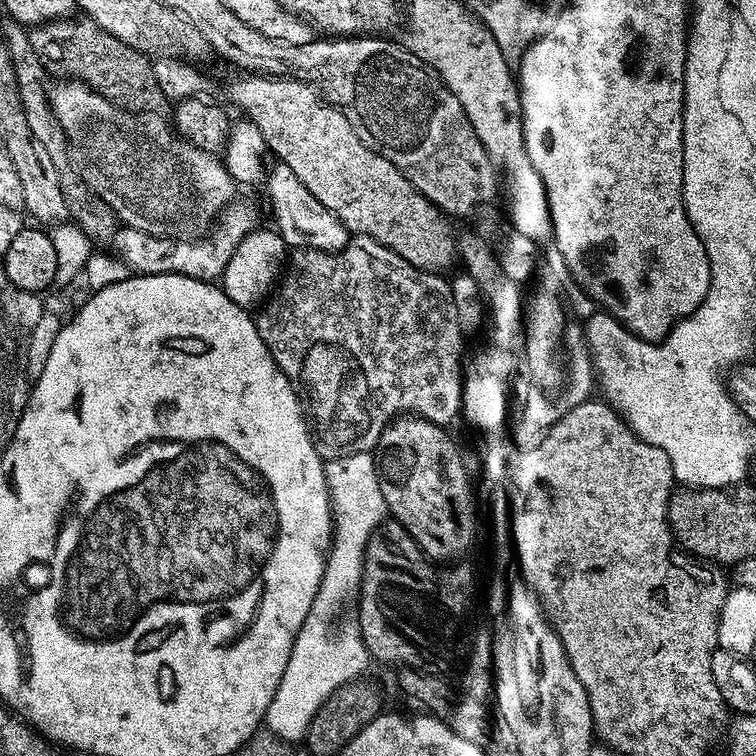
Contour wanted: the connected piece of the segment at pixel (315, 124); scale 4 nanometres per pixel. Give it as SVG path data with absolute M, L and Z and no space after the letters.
M248 74L240 79L244 80L238 81L237 84L234 85L232 88L232 100L234 103L237 104L238 107L241 108L242 111L244 111L242 112L243 115L247 117L247 119L251 120L254 126L258 126L258 128L261 130L262 138L265 139L265 146L267 148L267 151L271 153L272 156L273 154L276 155L275 159L279 161L279 163L290 166L290 170L294 170L294 178L298 178L298 182L302 182L302 186L306 186L306 190L310 190L310 194L314 194L314 198L318 198L318 202L322 202L322 206L326 206L326 210L330 210L331 212L333 212L333 214L336 215L336 217L339 218L345 226L347 226L349 233L355 234L357 236L368 236L371 240L378 241L379 244L381 244L382 246L386 246L390 250L394 250L394 254L398 254L406 262L410 262L415 268L420 268L423 272L435 272L437 274L440 274L445 271L443 268L448 268L451 266L452 258L454 262L454 257L457 255L458 248L457 245L454 243L454 238L452 242L452 232L450 229L448 229L447 224L447 222L449 223L449 221L445 219L440 209L437 208L435 204L431 204L431 202L428 201L428 199L423 196L423 194L420 193L419 190L413 184L411 184L411 182L406 179L404 175L402 175L401 172L399 172L398 169L396 169L396 167L394 167L394 165L390 163L389 160L387 160L386 158L382 158L382 154L378 154L374 150L370 150L367 146L365 146L364 143L358 138L358 134L354 134L354 130L350 126L350 122L346 122L346 118L342 115L342 113L340 113L335 106L329 104L327 100L323 99L320 93L317 92L311 84L304 84L301 82L301 80L290 80L287 78L277 78L275 76L257 76L255 74Z

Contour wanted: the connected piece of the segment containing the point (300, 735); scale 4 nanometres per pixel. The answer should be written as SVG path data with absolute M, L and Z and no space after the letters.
M359 452L327 461L324 466L324 484L327 488L326 500L330 505L332 520L330 543L327 545L324 557L324 573L316 585L310 612L300 622L298 634L294 636L292 653L284 662L282 682L276 684L274 698L268 701L268 709L262 717L267 731L289 742L303 741L308 735L308 727L314 714L318 714L326 698L330 698L330 694L334 694L349 680L361 677L365 673L364 667L370 664L368 647L364 645L364 639L360 633L358 615L362 562L368 539L381 527L379 524L383 522L384 516L386 520L389 515L386 502L382 498L380 477L376 475L375 455L372 452Z

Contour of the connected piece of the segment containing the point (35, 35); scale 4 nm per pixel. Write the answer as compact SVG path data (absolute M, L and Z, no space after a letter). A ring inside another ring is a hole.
M87 18L74 19L49 20L47 23L28 28L30 46L34 46L34 54L38 54L44 59L44 67L48 69L49 73L56 75L57 72L60 78L85 84L87 88L92 88L103 97L110 96L114 100L120 101L120 104L129 106L129 108L155 109L166 102L155 77L153 61L149 57L143 56L142 53L130 46L126 46L126 42L114 38L114 34L102 30L102 26L98 26L93 20Z

